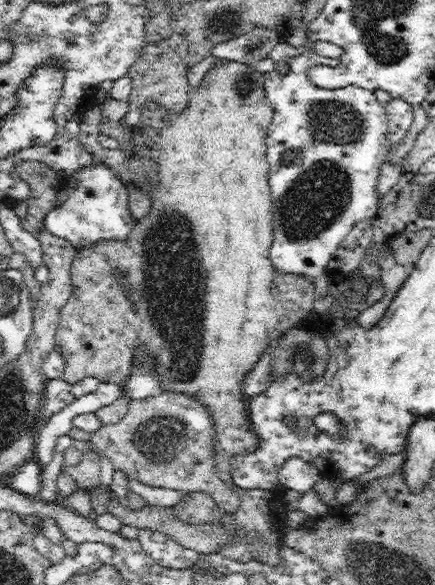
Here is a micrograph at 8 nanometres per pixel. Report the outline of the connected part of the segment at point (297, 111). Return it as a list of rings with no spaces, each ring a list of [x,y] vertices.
[[[310,47],[287,63],[289,70],[285,74],[274,69],[262,75],[266,97],[274,110],[266,141],[273,213],[273,243],[269,257],[274,270],[282,274],[300,274],[314,280],[315,297],[319,301],[330,291],[332,283],[324,271],[343,239],[357,224],[370,222],[377,216],[381,200],[376,191],[380,168],[386,161],[391,161],[402,172],[400,161],[408,153],[386,148],[387,115],[385,106],[378,102],[374,92],[355,85],[324,89],[309,80],[309,69],[332,68],[338,65],[337,60],[320,56]]]

